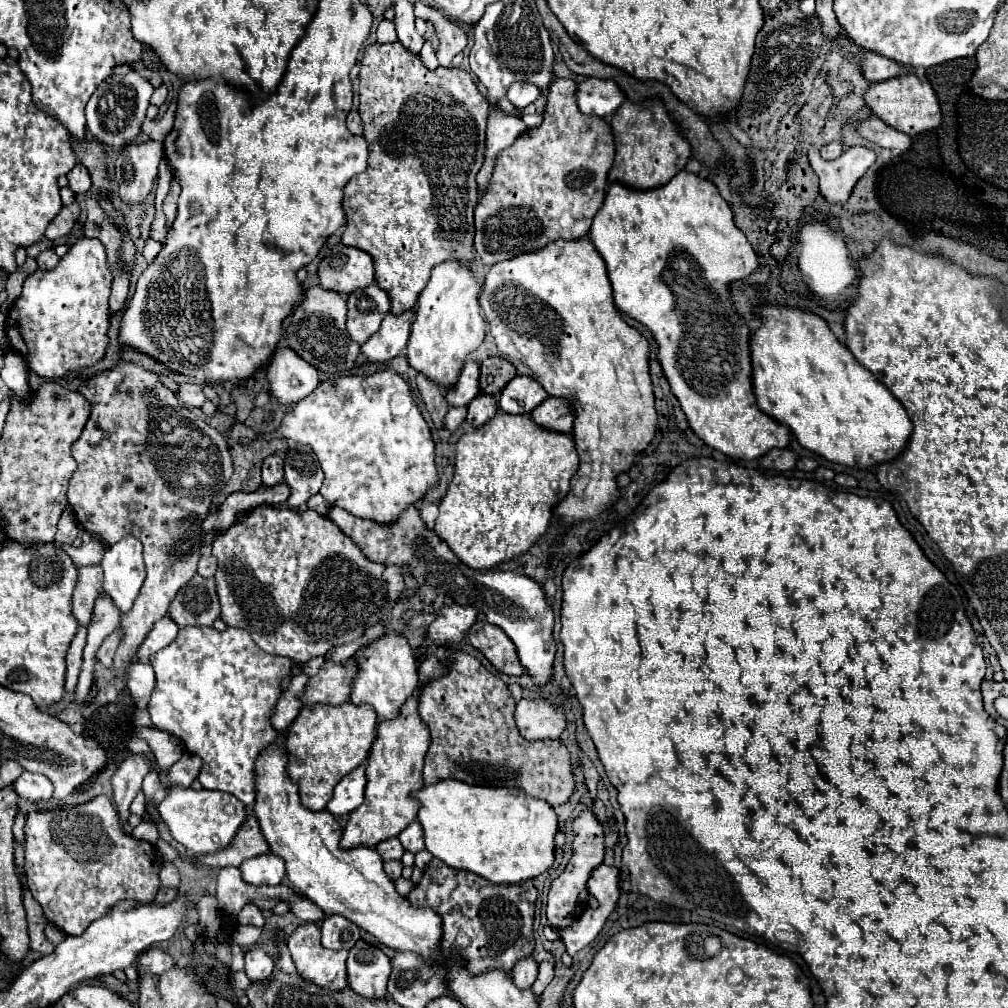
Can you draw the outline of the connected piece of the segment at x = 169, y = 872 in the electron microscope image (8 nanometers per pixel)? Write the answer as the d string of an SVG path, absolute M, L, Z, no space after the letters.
M171 862L163 863L161 872L159 872L159 880L161 880L163 888L177 890L179 888L179 872L177 872L177 868Z

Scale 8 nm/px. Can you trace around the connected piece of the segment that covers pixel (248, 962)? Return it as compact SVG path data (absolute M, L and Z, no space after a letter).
M253 948L245 954L245 972L251 982L269 980L273 968L275 968L275 962L261 948Z

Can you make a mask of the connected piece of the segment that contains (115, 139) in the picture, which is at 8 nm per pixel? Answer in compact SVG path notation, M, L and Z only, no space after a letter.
M137 72L125 74L125 76L109 76L87 102L85 116L87 116L87 130L89 134L99 140L101 144L109 146L111 150L125 150L131 140L135 140L141 134L141 124L145 120L145 110L149 106L153 94L153 86L147 78L139 76Z

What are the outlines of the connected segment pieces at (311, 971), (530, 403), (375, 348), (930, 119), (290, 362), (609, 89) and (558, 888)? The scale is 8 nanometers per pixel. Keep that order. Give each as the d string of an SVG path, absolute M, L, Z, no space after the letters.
M303 924L289 938L289 952L297 972L317 984L319 988L343 990L347 988L345 960L347 952L333 952L321 946L321 930L315 924Z
M515 376L499 396L499 410L505 414L529 414L547 398L541 384L527 376Z
M405 310L403 314L387 314L381 328L361 346L363 354L369 356L371 362L387 362L403 352L409 340L411 322L415 318L415 310Z
M903 74L897 78L885 80L885 82L875 82L867 90L865 100L867 100L867 106L875 112L875 116L879 116L885 124L889 124L909 136L919 136L923 132L935 130L943 120L935 90L931 88L931 84L925 76Z
M289 348L277 350L269 360L267 382L271 398L279 404L295 404L319 386L317 370L305 364L303 358L297 358Z
M587 78L577 86L577 104L583 114L611 116L623 102L625 94L613 80Z
M585 808L575 820L573 820L573 842L571 842L571 860L567 864L567 868L553 880L549 896L547 896L547 920L551 928L563 930L567 926L571 926L585 910L585 902L589 898L587 892L587 878L591 874L593 868L597 868L599 864L603 864L603 856L605 856L605 834L603 834L603 826L597 820L595 812L591 808Z

